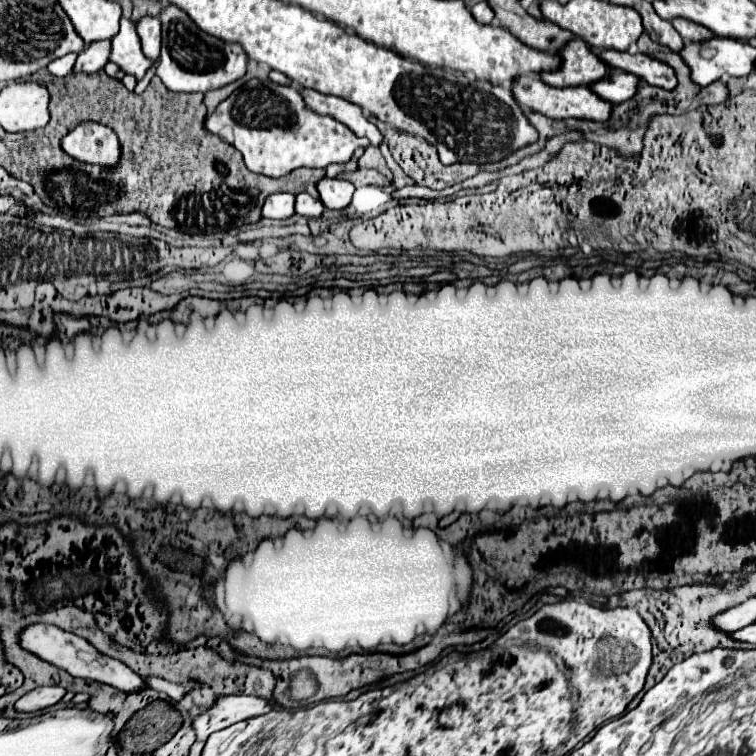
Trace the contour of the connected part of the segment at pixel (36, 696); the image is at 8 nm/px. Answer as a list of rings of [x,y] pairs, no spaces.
[[[43,686],[43,688],[35,688],[31,692],[27,692],[23,698],[17,700],[15,708],[19,712],[37,712],[43,708],[49,708],[53,704],[57,704],[63,696],[65,696],[65,688],[61,686]]]

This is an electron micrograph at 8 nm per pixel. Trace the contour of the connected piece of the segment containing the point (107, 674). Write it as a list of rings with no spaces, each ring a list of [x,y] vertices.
[[[31,624],[25,630],[19,632],[19,644],[23,650],[39,656],[41,660],[67,670],[71,676],[77,678],[85,678],[85,680],[95,680],[95,682],[103,682],[109,684],[121,692],[137,692],[145,688],[145,682],[139,674],[135,674],[129,666],[125,666],[123,662],[109,658],[105,654],[101,654],[97,648],[93,648],[85,638],[79,638],[71,632],[65,632],[57,626],[49,626],[49,624]]]

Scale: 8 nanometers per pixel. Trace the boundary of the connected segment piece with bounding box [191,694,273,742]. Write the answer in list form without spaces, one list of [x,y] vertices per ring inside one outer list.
[[[245,694],[217,696],[211,708],[205,708],[199,716],[191,718],[191,728],[195,730],[197,740],[205,742],[209,734],[223,730],[235,722],[267,714],[269,710],[273,710],[273,704],[271,700],[265,698],[245,696]]]

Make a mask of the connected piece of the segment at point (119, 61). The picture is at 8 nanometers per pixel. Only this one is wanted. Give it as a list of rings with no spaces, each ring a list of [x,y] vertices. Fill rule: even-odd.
[[[121,18],[121,28],[113,42],[111,62],[115,62],[125,74],[137,78],[137,82],[145,76],[145,72],[155,64],[141,52],[141,42],[135,32],[135,24],[127,18]]]

